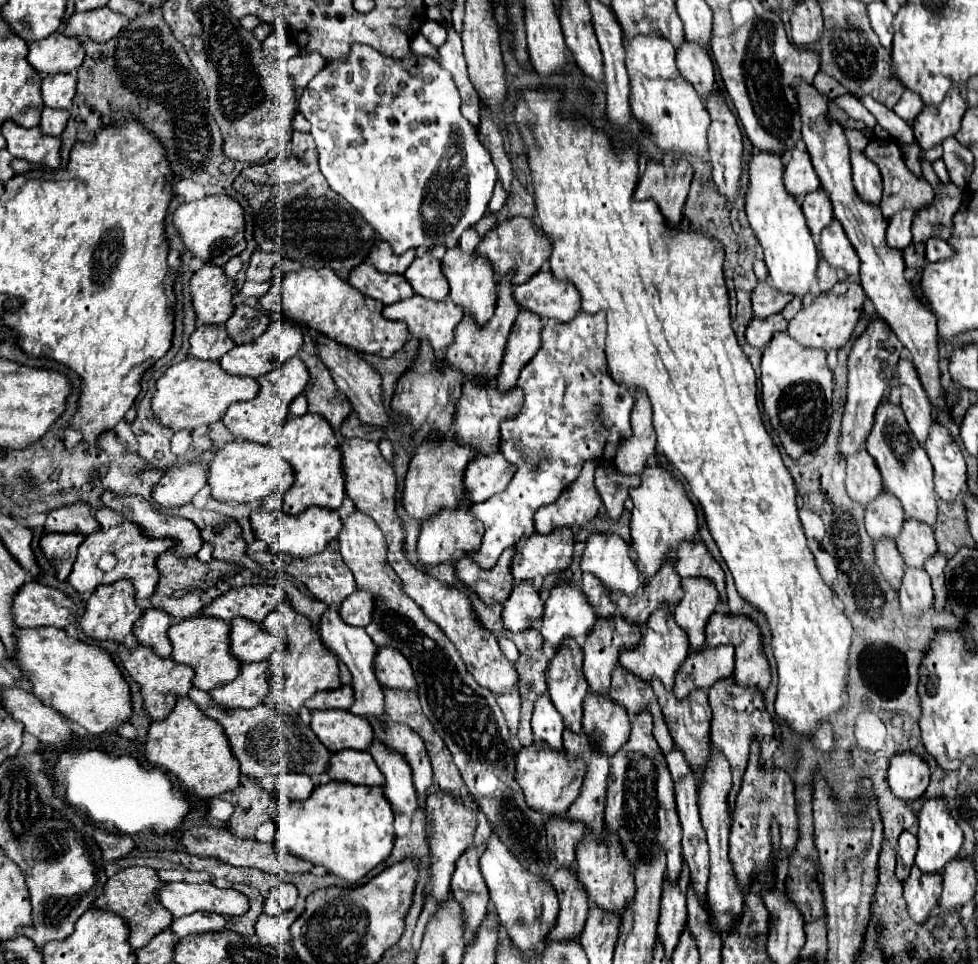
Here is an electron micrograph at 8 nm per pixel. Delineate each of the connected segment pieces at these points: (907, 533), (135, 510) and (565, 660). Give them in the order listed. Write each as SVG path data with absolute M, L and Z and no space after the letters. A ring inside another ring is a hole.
M906 520L902 536L896 540L898 552L904 558L904 564L910 568L922 568L928 558L936 554L936 540L932 528L918 524L918 520Z
M104 492L102 502L104 502L110 510L122 514L126 520L134 522L134 524L142 530L142 536L148 536L148 538L168 538L168 540L172 540L172 542L174 542L172 552L174 552L178 558L182 558L182 560L196 556L198 550L200 550L202 544L204 544L202 538L200 538L198 528L196 528L190 520L178 518L178 516L164 516L164 514L152 510L152 506L150 506L144 498L140 498L140 496L126 496L126 498L124 498L124 496L114 496L112 492Z
M566 644L562 652L556 652L552 662L548 664L546 670L546 682L548 682L548 694L556 710L560 712L564 726L570 732L580 732L582 730L582 704L588 694L588 684L582 674L582 650L578 644Z

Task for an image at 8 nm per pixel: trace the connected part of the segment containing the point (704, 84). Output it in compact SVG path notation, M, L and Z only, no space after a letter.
M684 42L676 52L676 66L702 100L708 100L716 92L714 64L710 60L710 54L698 44Z

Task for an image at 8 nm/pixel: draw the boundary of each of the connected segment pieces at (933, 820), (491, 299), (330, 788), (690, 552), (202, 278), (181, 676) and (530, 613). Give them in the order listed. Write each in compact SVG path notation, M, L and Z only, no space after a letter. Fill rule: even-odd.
M942 798L924 802L918 814L916 866L924 874L942 872L948 862L958 858L962 842L962 830L950 816L946 802Z
M458 246L448 248L442 260L442 272L450 286L450 298L454 304L464 308L466 314L474 318L478 326L484 326L496 310L496 288L494 288L494 272L486 260L474 260L474 254L464 254Z
M282 774L276 780L274 792L278 797L274 818L277 831L273 842L276 852L288 852L324 866L330 874L350 884L356 884L364 874L390 856L394 846L394 814L382 796L380 786L370 788L328 782L314 788L310 776ZM278 794L288 797L281 798Z
M702 542L682 544L682 548L678 550L676 572L680 578L708 578L716 586L720 600L726 600L724 572L720 564L708 554Z
M204 264L190 280L190 296L200 324L224 324L232 316L234 282L226 278L222 268Z
M142 646L136 648L136 682L140 686L144 710L152 722L164 720L172 712L176 700L188 694L188 690L192 688L192 674L194 674L192 668L174 664L174 660L162 660L154 656L150 648L142 648Z
M516 584L510 598L504 604L502 612L502 624L504 630L518 634L536 624L536 620L542 618L544 604L538 596L538 592L530 584Z

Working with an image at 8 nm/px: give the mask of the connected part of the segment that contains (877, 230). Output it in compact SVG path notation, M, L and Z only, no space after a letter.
M798 84L798 102L802 104L802 138L806 142L810 160L814 170L822 182L824 192L830 196L834 206L834 218L842 224L848 240L852 242L858 258L860 258L860 282L866 296L874 302L876 314L888 322L894 330L902 346L908 350L918 376L928 392L930 402L942 394L940 384L940 350L938 350L938 334L936 334L936 316L922 304L920 298L914 296L910 282L904 278L904 258L902 252L894 252L886 248L886 218L878 208L870 208L870 204L862 204L852 186L852 170L850 170L850 148L844 138L844 130L838 122L828 116L828 98L820 94L814 86Z

